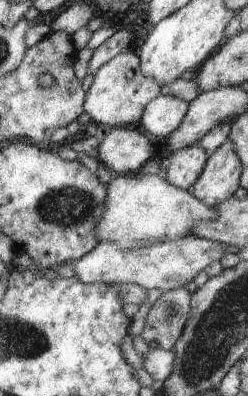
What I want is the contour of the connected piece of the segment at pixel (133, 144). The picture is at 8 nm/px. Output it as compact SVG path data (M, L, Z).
M113 127L99 145L98 160L106 169L115 170L117 174L136 174L153 154L153 144L145 134L131 128Z

